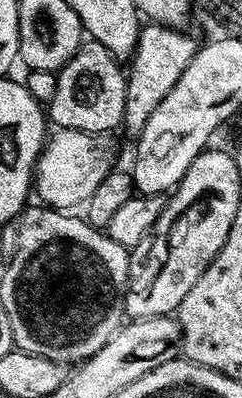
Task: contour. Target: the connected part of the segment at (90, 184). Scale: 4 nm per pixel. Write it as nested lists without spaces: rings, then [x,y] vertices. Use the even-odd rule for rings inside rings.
[[[56,128],[44,144],[33,172],[33,189],[44,206],[71,211],[86,204],[97,186],[114,168],[119,145],[115,135],[108,132],[91,134],[86,131]]]

